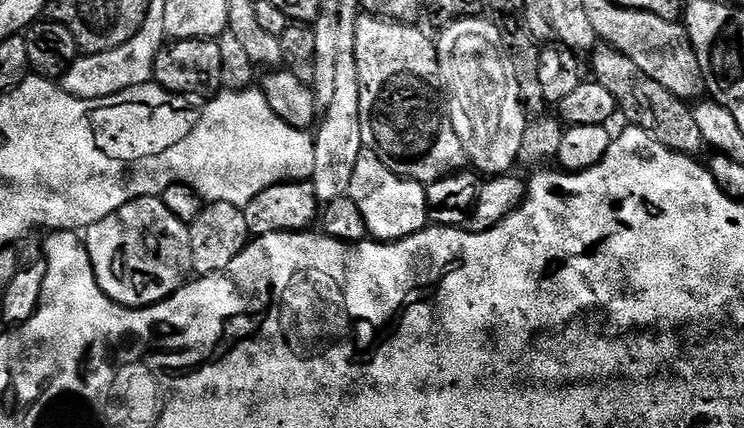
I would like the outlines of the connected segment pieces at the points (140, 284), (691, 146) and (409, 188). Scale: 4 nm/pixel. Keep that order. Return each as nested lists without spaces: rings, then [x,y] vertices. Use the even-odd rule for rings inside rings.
[[[139,196],[110,214],[110,218],[94,222],[82,239],[88,248],[98,286],[115,304],[126,308],[149,308],[173,296],[184,287],[192,272],[188,229],[189,225],[170,214],[163,199],[155,196]]]
[[[601,43],[592,49],[592,72],[596,83],[606,86],[610,94],[614,94],[619,111],[628,115],[629,125],[641,128],[643,132],[651,132],[656,141],[672,152],[680,152],[684,156],[695,157],[696,152],[705,151],[706,145],[702,138],[702,130],[698,130],[698,122],[694,122],[692,108],[680,100],[666,86],[654,82],[626,54],[622,54],[609,44]]]
[[[365,146],[358,154],[358,163],[354,165],[347,196],[352,199],[354,206],[358,206],[358,210],[362,210],[362,218],[366,218],[368,234],[373,241],[404,240],[429,227],[425,185],[387,168],[373,148]]]

